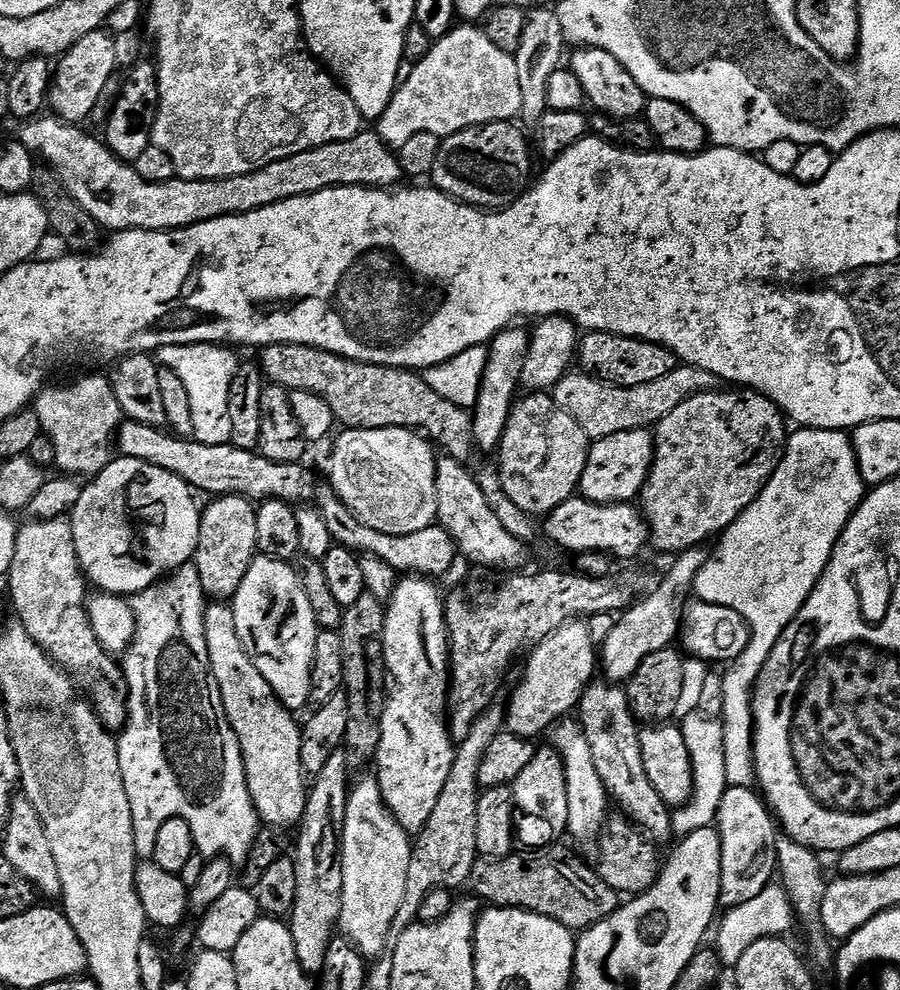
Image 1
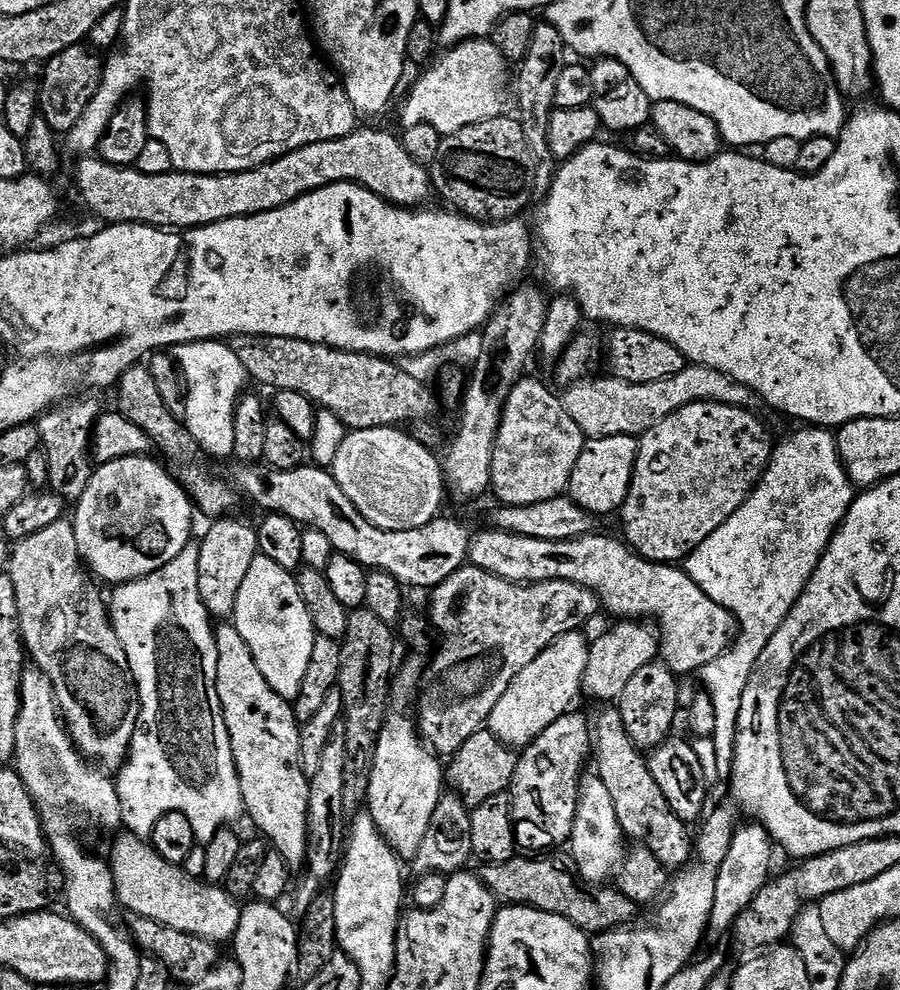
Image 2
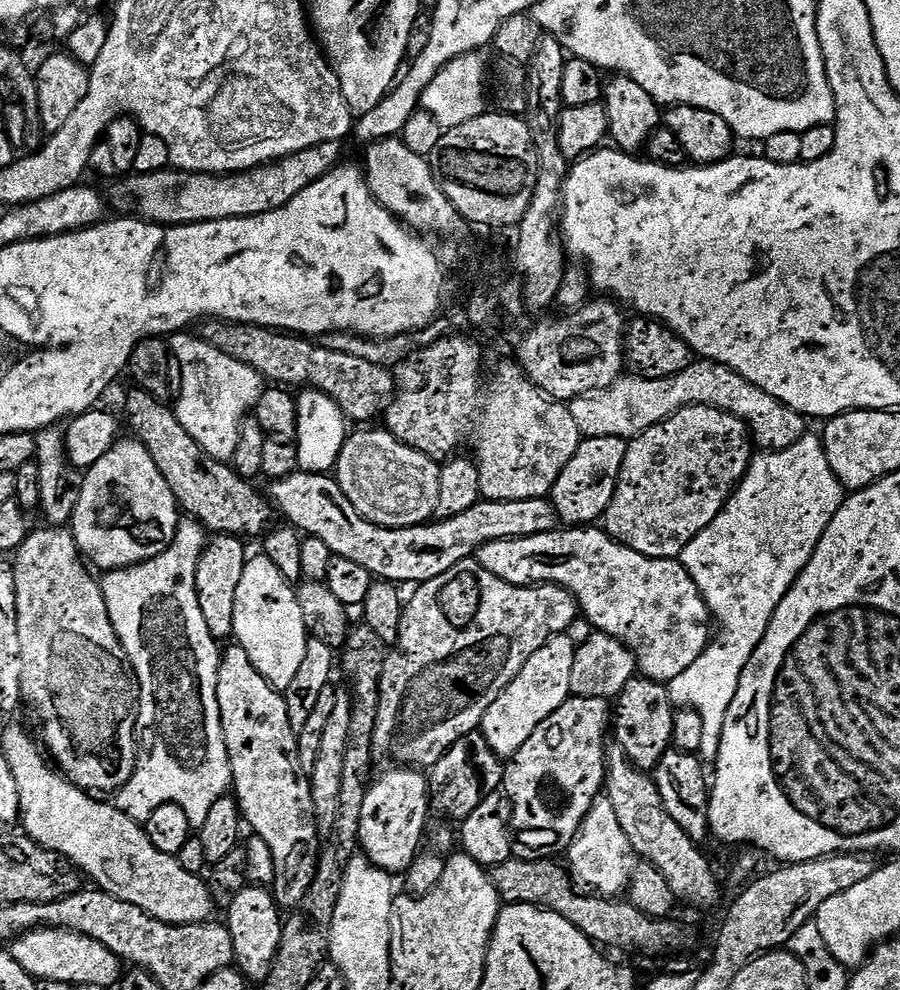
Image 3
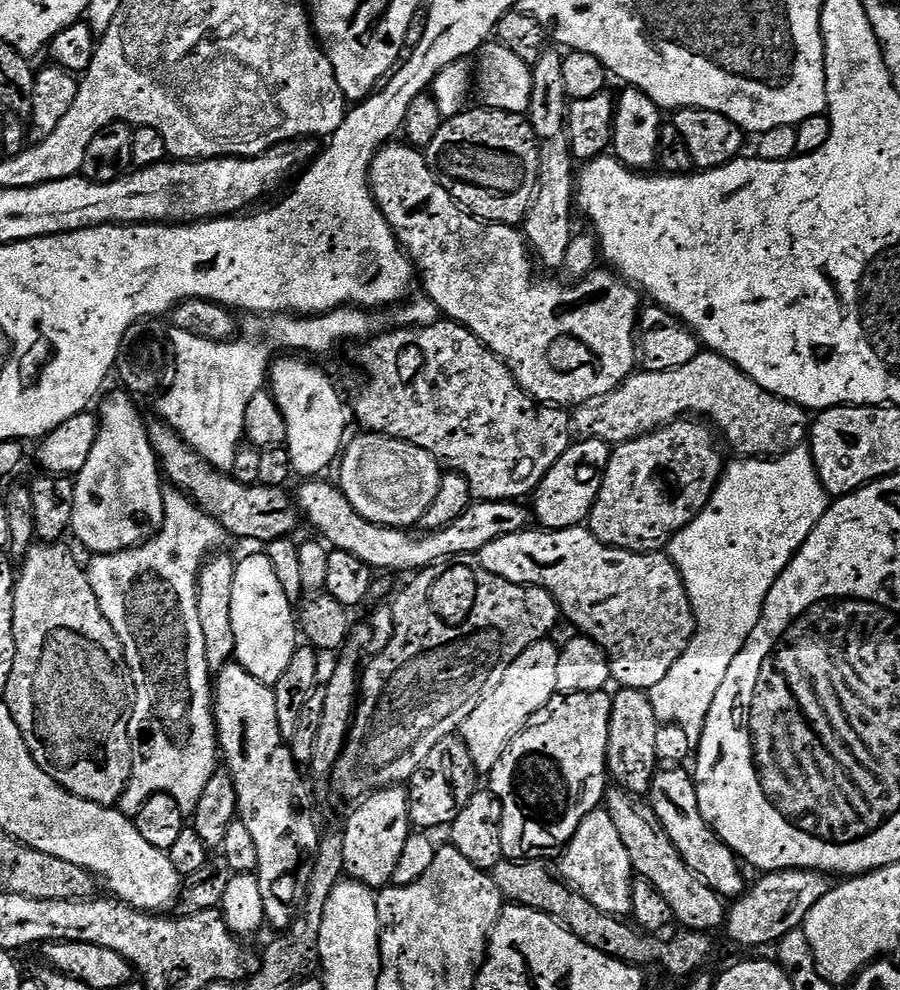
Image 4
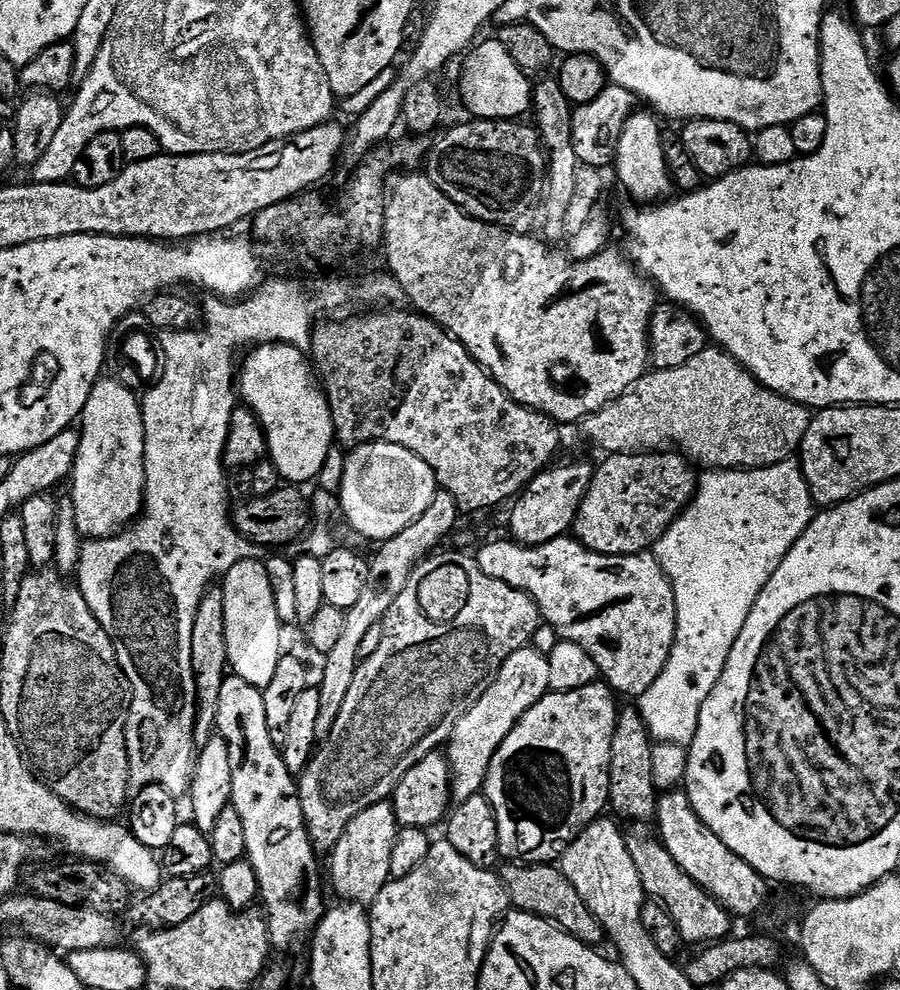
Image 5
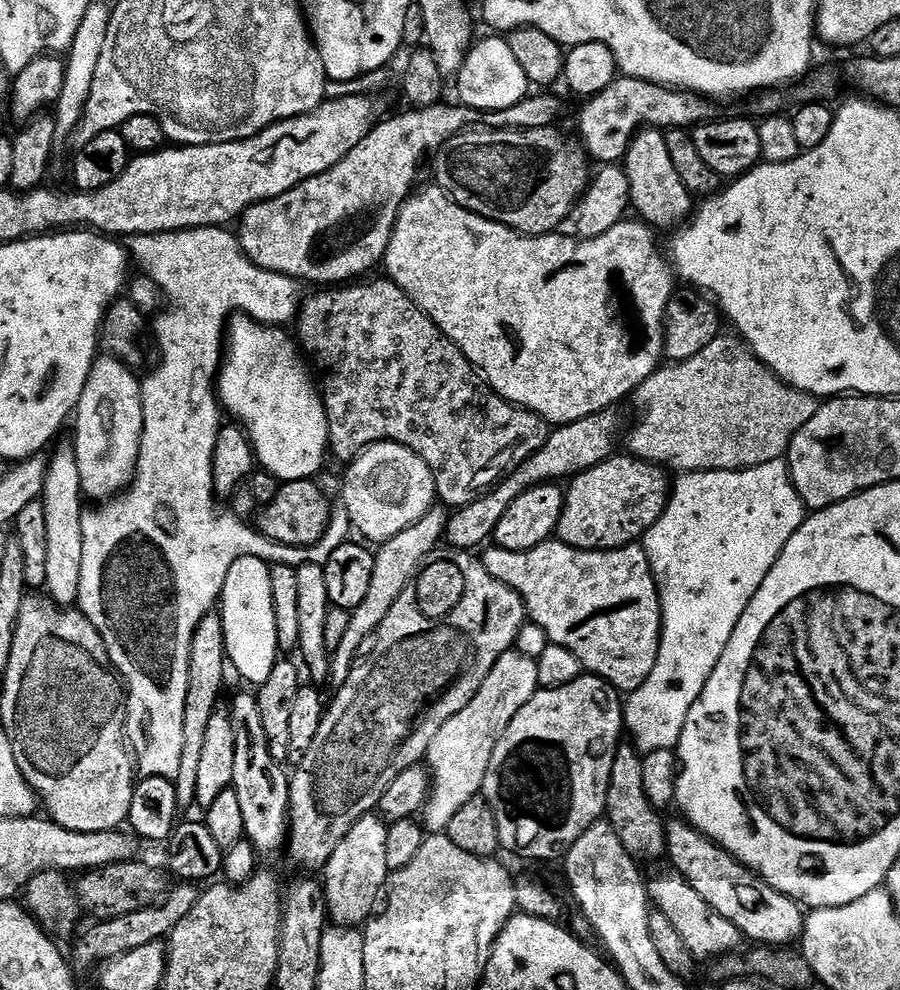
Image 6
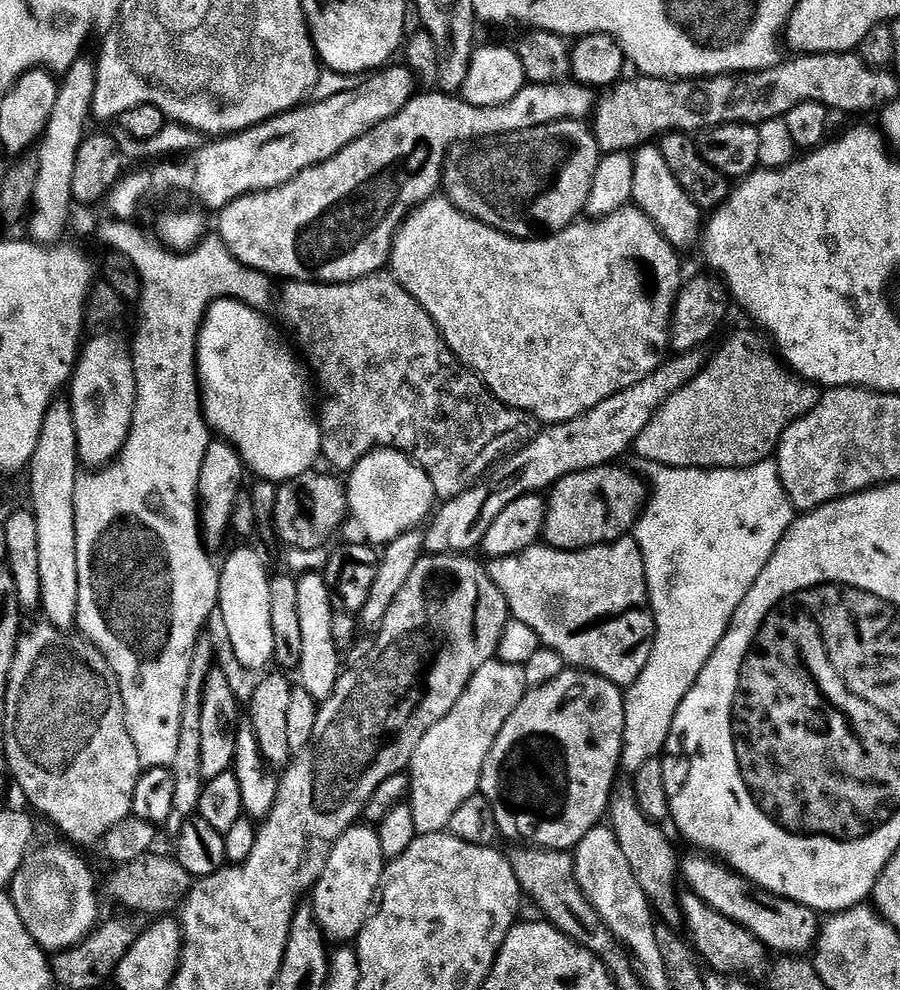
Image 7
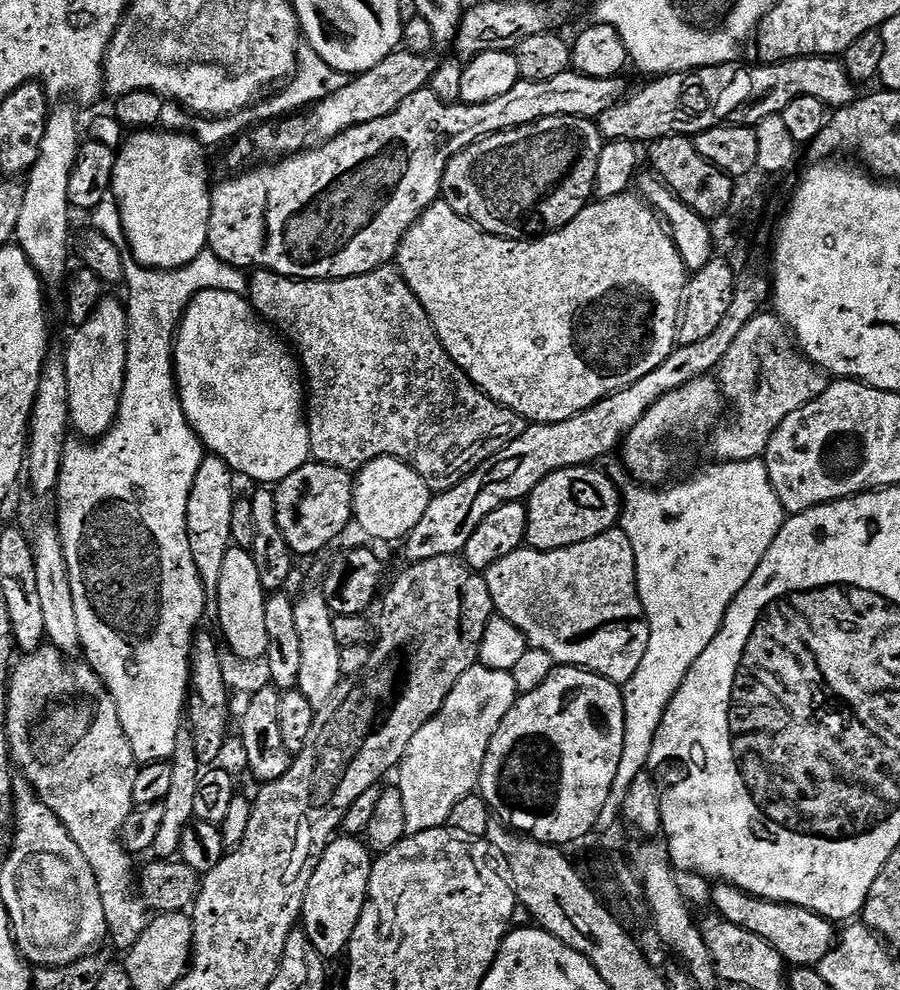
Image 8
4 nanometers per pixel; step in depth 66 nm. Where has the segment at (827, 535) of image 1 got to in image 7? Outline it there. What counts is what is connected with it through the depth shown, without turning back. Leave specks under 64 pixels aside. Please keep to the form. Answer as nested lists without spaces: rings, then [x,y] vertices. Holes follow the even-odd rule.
[[[775,459],[763,460],[762,463],[755,464],[749,468],[707,469],[662,468],[656,466],[651,471],[652,484],[650,480],[650,495],[644,505],[643,512],[640,513],[639,520],[636,521],[634,538],[642,550],[642,558],[646,566],[648,602],[650,614],[656,623],[656,639],[652,642],[652,653],[650,654],[650,662],[646,662],[646,670],[642,670],[640,677],[633,684],[627,685],[624,692],[624,745],[622,746],[620,762],[623,771],[625,773],[628,771],[628,774],[635,774],[640,771],[646,762],[659,757],[661,755],[660,751],[662,753],[665,751],[668,735],[670,734],[670,726],[674,722],[674,714],[678,710],[678,706],[686,698],[686,694],[690,694],[690,686],[694,686],[698,674],[702,674],[702,666],[706,666],[710,654],[714,654],[718,642],[722,642],[722,638],[726,634],[726,630],[730,626],[738,606],[742,606],[742,598],[746,598],[746,594],[750,594],[754,582],[758,582],[758,574],[762,574],[762,570],[766,570],[766,562],[770,562],[774,550],[790,530],[794,519],[794,509],[790,498],[786,494],[786,490],[782,486],[782,478],[780,477],[780,471]]]

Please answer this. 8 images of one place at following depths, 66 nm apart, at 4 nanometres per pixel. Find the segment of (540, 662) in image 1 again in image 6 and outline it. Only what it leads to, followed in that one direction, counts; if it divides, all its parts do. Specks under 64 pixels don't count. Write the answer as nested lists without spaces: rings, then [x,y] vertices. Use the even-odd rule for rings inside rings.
[[[520,650],[502,654],[486,682],[482,682],[478,694],[474,694],[467,706],[446,722],[438,732],[438,738],[430,742],[426,767],[432,777],[432,787],[422,813],[423,827],[429,833],[443,833],[454,814],[475,796],[481,795],[494,746],[502,738],[506,726],[510,726],[514,714],[534,698],[539,688],[538,666],[533,657],[523,656]]]

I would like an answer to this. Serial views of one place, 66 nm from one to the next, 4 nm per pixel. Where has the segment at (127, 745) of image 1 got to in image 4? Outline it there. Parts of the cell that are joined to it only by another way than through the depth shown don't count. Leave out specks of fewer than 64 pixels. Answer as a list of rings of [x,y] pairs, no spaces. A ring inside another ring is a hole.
[[[179,490],[164,493],[164,524],[159,532],[136,548],[112,552],[108,556],[93,555],[87,565],[88,581],[106,622],[114,626],[114,634],[124,647],[124,657],[136,683],[134,711],[130,722],[132,735],[132,778],[118,801],[125,816],[132,818],[152,796],[164,792],[173,796],[185,810],[195,809],[207,784],[217,775],[218,737],[214,719],[214,684],[208,680],[210,665],[204,659],[203,647],[188,649],[200,631],[198,618],[198,581],[200,570],[210,554],[226,539],[224,527],[215,516],[209,516]]]

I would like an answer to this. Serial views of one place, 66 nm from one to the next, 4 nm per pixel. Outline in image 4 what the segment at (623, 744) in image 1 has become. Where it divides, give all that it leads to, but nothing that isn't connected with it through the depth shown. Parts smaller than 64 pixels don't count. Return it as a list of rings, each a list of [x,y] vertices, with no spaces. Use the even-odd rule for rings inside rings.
[[[613,787],[606,797],[606,809],[612,816],[622,842],[630,850],[632,866],[637,875],[649,881],[655,889],[664,894],[673,909],[674,917],[681,927],[703,932],[725,925],[727,907],[723,897],[681,856],[664,829],[653,805],[639,795],[633,795],[623,787]]]

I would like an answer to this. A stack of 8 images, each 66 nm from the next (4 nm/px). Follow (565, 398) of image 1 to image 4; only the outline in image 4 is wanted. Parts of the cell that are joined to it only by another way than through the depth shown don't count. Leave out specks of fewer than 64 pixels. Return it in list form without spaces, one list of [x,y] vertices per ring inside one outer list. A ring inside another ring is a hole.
[[[701,350],[694,358],[694,362],[686,362],[686,366],[678,366],[678,370],[637,371],[615,388],[610,395],[579,405],[574,412],[574,428],[581,437],[604,440],[610,446],[615,446],[636,440],[639,436],[647,435],[648,432],[666,428],[673,420],[691,416],[703,418],[715,425],[723,443],[725,440],[737,452],[735,455],[740,458],[785,456],[786,453],[801,447],[810,436],[810,416],[805,409],[798,404],[783,400],[781,396],[762,390],[762,386],[758,386],[758,382],[751,380],[738,366],[734,366],[717,352],[707,350]]]

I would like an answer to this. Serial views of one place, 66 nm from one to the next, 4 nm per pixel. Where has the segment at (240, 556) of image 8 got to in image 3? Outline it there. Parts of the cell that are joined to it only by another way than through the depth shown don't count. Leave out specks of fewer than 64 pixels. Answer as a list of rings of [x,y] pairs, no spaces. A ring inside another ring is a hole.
[[[253,555],[242,570],[242,582],[238,582],[234,598],[232,636],[238,647],[246,650],[250,662],[256,667],[258,674],[266,678],[268,684],[277,690],[293,687],[298,672],[302,669],[303,659],[306,658],[310,637],[306,630],[306,622],[302,618],[302,606],[298,606],[294,584],[283,576],[282,570],[278,570],[278,566],[266,555]]]

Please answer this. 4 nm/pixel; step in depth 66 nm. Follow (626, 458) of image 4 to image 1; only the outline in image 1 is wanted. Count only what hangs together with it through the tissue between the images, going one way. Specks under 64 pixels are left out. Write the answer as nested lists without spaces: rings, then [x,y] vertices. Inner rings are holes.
[[[720,391],[699,392],[686,398],[678,410],[670,410],[670,414],[655,425],[656,458],[638,504],[648,521],[651,547],[660,552],[690,552],[704,546],[700,544],[706,543],[712,535],[724,533],[748,509],[750,502],[762,494],[780,464],[790,432],[784,429],[786,417],[778,405],[760,392]]]

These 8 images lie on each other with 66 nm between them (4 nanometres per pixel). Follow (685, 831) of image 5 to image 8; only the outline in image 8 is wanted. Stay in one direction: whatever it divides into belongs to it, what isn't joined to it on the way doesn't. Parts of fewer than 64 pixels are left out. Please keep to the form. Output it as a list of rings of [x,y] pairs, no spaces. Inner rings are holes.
[[[717,883],[712,892],[712,908],[716,915],[727,923],[740,926],[751,934],[756,934],[770,944],[789,965],[797,968],[816,968],[830,954],[837,943],[838,932],[833,921],[819,916],[816,912],[806,910],[802,906],[783,904],[773,900],[763,900],[735,888],[732,884]]]

